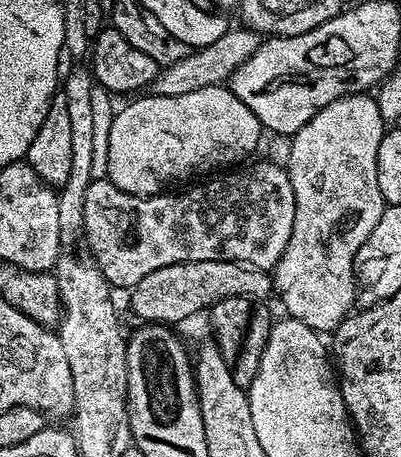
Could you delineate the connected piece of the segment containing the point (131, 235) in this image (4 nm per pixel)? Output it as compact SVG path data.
M263 160L260 164L250 164L224 171L227 172L224 176L209 181L204 188L191 188L176 196L134 196L118 188L110 179L92 179L91 185L85 190L81 236L87 239L91 247L89 256L103 272L111 288L130 290L137 282L141 282L141 278L145 278L145 274L153 274L153 270L161 270L161 266L185 262L236 260L258 268L274 269L281 254L285 254L285 246L289 246L289 234L293 234L293 186L282 163L270 164Z

